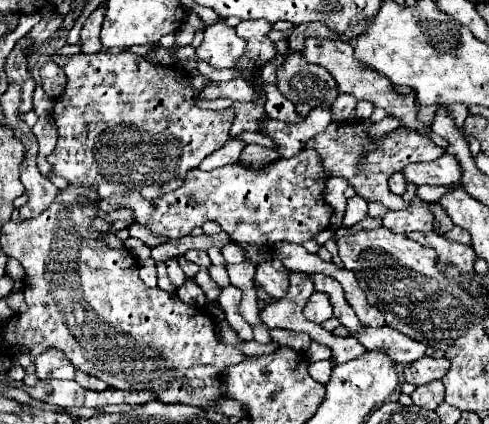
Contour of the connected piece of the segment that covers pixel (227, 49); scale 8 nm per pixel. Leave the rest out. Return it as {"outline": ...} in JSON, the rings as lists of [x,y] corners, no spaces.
{"outline":[[[218,20],[212,26],[206,26],[204,40],[196,48],[196,58],[204,60],[216,70],[232,68],[236,58],[244,54],[246,40],[236,36],[236,30],[228,26],[224,20]]]}

